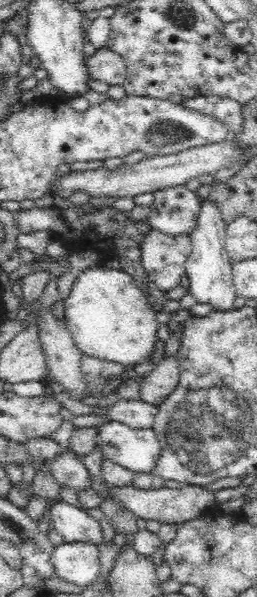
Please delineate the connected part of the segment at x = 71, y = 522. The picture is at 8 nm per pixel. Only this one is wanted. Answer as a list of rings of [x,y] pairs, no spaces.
[[[56,500],[48,510],[55,530],[63,536],[63,542],[85,542],[96,546],[104,542],[100,523],[88,515],[86,509]]]

